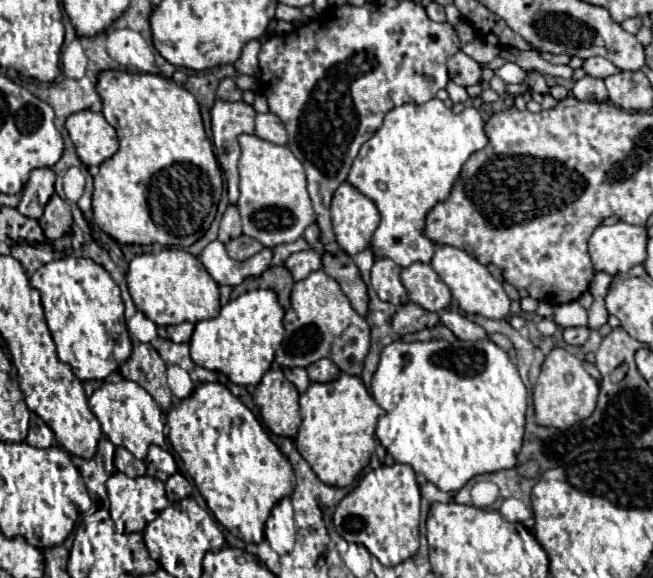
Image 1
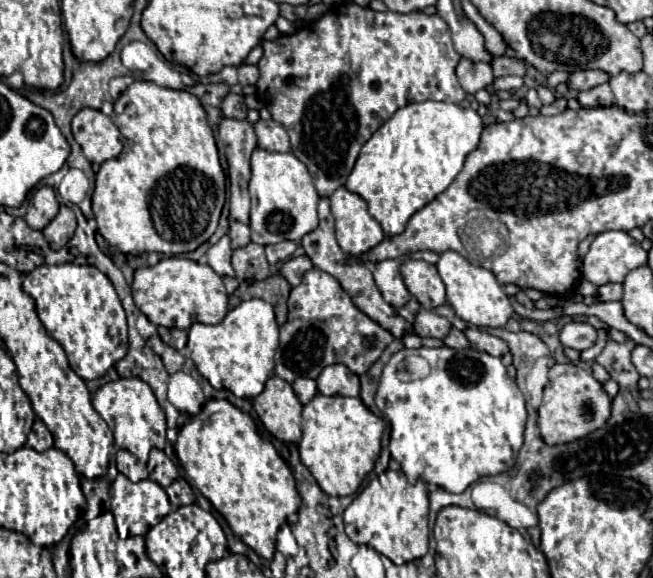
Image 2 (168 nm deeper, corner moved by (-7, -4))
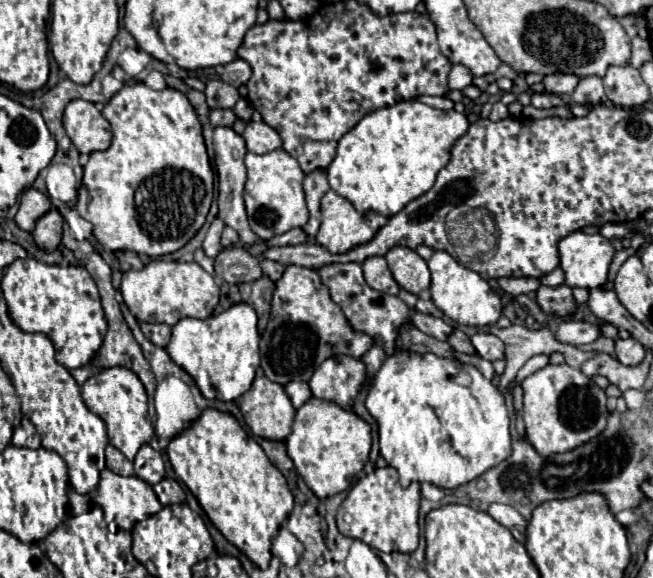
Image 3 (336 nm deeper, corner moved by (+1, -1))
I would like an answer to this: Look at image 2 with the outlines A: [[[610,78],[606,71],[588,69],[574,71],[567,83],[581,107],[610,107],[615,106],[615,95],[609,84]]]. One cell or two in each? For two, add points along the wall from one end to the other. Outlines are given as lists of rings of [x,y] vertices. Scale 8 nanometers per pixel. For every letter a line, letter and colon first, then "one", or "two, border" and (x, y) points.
A: two, border (608, 83), (603, 82), (575, 93)

